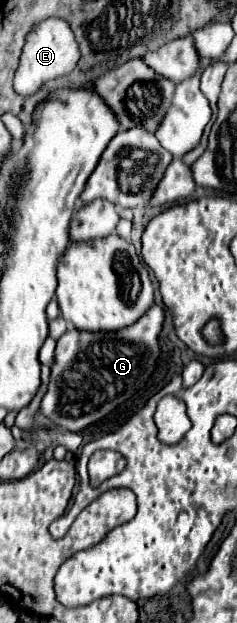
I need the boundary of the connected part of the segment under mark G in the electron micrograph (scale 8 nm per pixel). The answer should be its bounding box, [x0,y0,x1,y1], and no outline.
[40,305,162,431]

